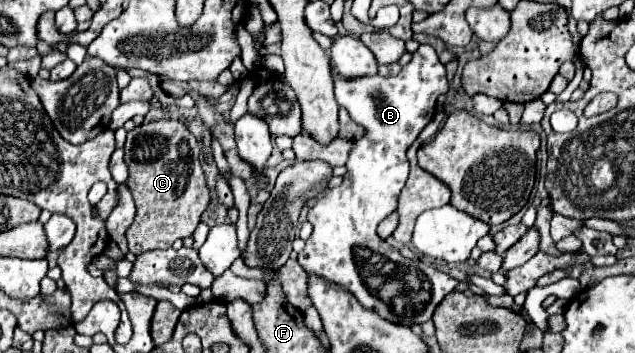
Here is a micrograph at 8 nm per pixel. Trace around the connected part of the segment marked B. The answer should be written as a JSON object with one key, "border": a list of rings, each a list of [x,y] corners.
{"border":[[[420,45],[412,61],[394,77],[372,75],[346,81],[334,71],[336,101],[366,129],[366,135],[350,151],[346,163],[348,173],[342,185],[326,191],[310,207],[308,221],[314,225],[314,231],[302,253],[298,253],[298,263],[306,271],[346,287],[358,297],[364,309],[376,311],[382,319],[406,327],[432,319],[438,303],[458,281],[426,267],[422,261],[394,261],[390,257],[392,247],[378,239],[376,227],[396,209],[398,191],[404,187],[408,175],[406,151],[432,121],[436,99],[446,91],[446,67],[430,45]]]}

